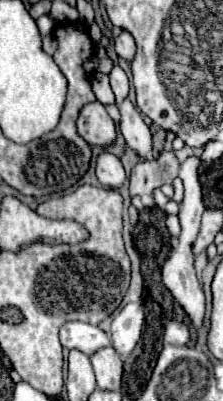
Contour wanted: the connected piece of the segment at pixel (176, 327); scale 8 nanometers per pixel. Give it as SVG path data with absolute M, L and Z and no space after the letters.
M169 320L165 326L165 334L163 334L163 342L165 344L173 344L173 346L183 346L189 342L189 328L183 322L175 322Z

